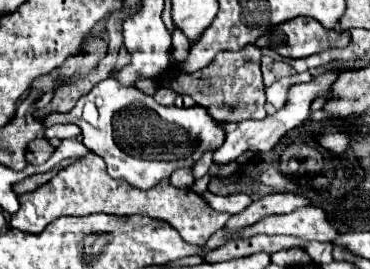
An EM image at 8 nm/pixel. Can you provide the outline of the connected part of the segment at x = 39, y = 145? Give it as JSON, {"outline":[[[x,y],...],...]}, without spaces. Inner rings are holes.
{"outline":[[[35,138],[27,146],[27,162],[29,164],[43,164],[51,158],[53,152],[55,152],[55,148],[51,146],[51,142],[47,138]]]}

